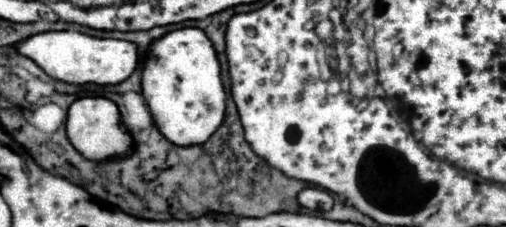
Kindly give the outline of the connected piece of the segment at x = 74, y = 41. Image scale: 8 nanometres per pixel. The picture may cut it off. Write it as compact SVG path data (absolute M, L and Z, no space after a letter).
M46 31L32 35L24 41L18 41L16 51L28 59L32 59L38 67L44 69L52 79L74 83L74 85L118 85L126 81L138 67L138 45L122 39L108 37L92 37L78 31Z

